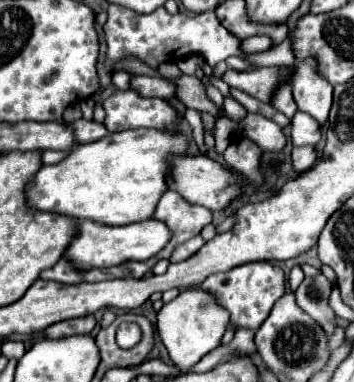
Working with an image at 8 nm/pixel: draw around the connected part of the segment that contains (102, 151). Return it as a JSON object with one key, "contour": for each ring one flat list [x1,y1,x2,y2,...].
{"contour":[[151,128,123,130,119,134,107,134,97,142,79,144,61,162,37,170,25,188,27,206,109,226,143,222,153,216,161,194,167,190,167,158,175,152,185,154,187,146,189,142,183,134]]}

